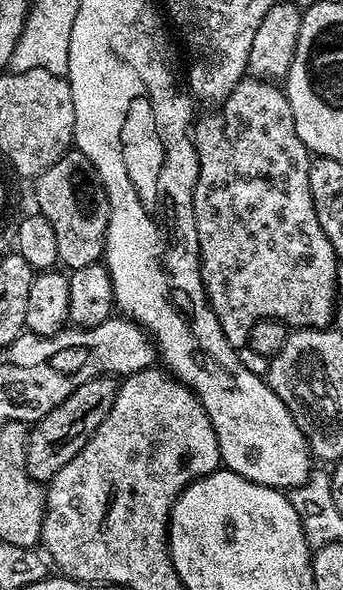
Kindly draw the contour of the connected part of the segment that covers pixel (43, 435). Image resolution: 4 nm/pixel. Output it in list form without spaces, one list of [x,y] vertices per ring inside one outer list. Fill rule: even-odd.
[[[99,375],[96,379],[85,381],[85,385],[69,393],[69,397],[65,397],[65,401],[57,405],[57,409],[38,419],[25,435],[27,475],[46,485],[53,476],[61,473],[61,469],[65,469],[65,465],[69,465],[69,461],[73,461],[73,457],[77,457],[77,453],[85,449],[97,425],[101,425],[101,421],[109,417],[109,409],[113,409],[113,401],[118,392],[119,383],[112,376]]]

